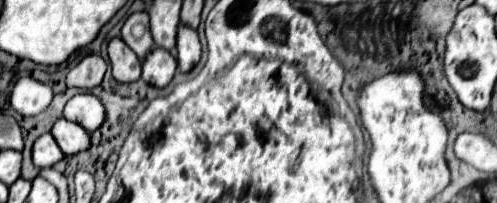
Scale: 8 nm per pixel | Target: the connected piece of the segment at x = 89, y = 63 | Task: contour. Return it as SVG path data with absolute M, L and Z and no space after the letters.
M88 54L76 68L70 70L70 74L66 76L66 84L68 88L76 86L76 88L90 90L102 82L106 68L108 64L100 54Z

